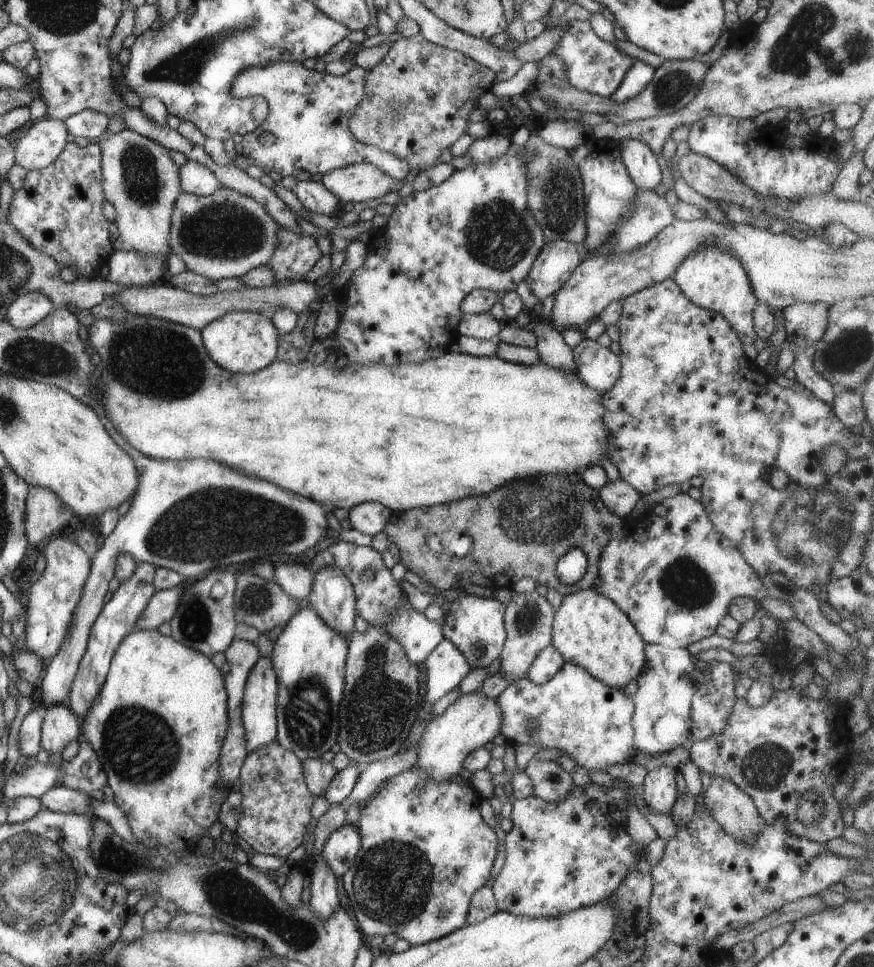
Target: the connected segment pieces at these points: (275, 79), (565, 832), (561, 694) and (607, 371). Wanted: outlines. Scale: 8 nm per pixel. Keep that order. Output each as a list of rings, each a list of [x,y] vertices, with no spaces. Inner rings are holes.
[[[276,57],[274,62],[266,64],[264,68],[262,66],[244,68],[233,80],[232,96],[236,96],[236,98],[262,96],[269,104],[269,113],[266,120],[256,130],[243,135],[241,141],[242,155],[254,159],[262,167],[266,166],[269,171],[274,170],[277,178],[296,174],[300,170],[310,172],[312,175],[317,172],[326,174],[326,172],[332,172],[332,170],[356,163],[368,163],[384,170],[394,180],[404,181],[411,172],[406,160],[396,158],[394,154],[382,151],[378,146],[358,142],[348,128],[350,116],[354,114],[354,110],[358,108],[358,104],[364,98],[364,86],[366,86],[366,70],[359,65],[352,66],[348,72],[340,76],[332,75],[326,71],[308,70],[299,62],[290,61],[287,57]],[[267,132],[276,137],[274,142],[268,146],[262,144],[262,134]]]
[[[621,777],[614,780],[611,787],[594,783],[574,786],[572,794],[558,802],[547,802],[534,796],[516,799],[509,816],[513,827],[506,835],[505,863],[492,884],[498,910],[526,918],[556,918],[608,900],[638,862],[642,847],[638,847],[627,832],[626,808],[634,803],[635,795],[639,793],[642,788]]]
[[[564,662],[562,668],[556,672],[554,676],[548,682],[544,684],[534,684],[528,678],[518,680],[516,682],[510,683],[497,697],[496,702],[502,710],[502,724],[500,724],[500,733],[504,734],[506,741],[515,744],[538,744],[541,748],[554,748],[554,750],[562,750],[564,754],[570,756],[572,760],[580,769],[590,770],[604,770],[617,772],[617,768],[621,765],[632,763],[634,760],[634,752],[636,752],[637,746],[634,744],[633,740],[633,714],[635,713],[634,701],[624,693],[623,689],[612,688],[611,686],[606,686],[604,682],[596,680],[595,676],[592,676],[588,670],[584,670],[581,666],[576,666],[572,662]]]
[[[583,338],[573,348],[574,360],[577,361],[577,376],[592,390],[606,392],[618,380],[622,368],[619,355],[615,354],[608,347],[600,345],[596,340]],[[584,350],[592,350],[594,356],[590,362],[579,361]]]

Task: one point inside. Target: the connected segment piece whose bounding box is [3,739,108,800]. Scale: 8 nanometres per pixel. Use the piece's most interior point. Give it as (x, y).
(29, 778)

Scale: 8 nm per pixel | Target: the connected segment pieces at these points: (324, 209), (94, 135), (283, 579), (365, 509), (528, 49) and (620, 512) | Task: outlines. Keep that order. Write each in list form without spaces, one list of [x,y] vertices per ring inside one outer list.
[[[312,179],[299,181],[293,191],[300,200],[300,204],[312,214],[334,216],[339,209],[340,200],[322,182],[315,182]]]
[[[84,109],[64,120],[68,132],[75,137],[97,142],[108,128],[109,116],[92,109]]]
[[[282,563],[274,566],[274,580],[294,600],[301,601],[309,596],[314,584],[314,576],[309,567],[302,564]]]
[[[362,502],[349,510],[348,519],[353,529],[374,536],[384,531],[392,511],[378,502]]]
[[[562,22],[556,26],[555,29],[546,27],[544,32],[535,39],[520,44],[520,46],[514,50],[516,56],[518,56],[518,60],[523,63],[538,62],[538,60],[542,60],[544,56],[553,53],[561,37],[558,30],[568,28],[568,24],[570,24],[570,22]]]
[[[624,479],[605,483],[598,489],[598,494],[604,506],[624,520],[634,510],[636,502],[643,498],[641,492],[630,486]]]

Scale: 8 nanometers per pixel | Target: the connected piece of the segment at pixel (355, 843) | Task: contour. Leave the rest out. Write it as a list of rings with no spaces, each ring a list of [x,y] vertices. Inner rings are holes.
[[[346,822],[342,828],[332,832],[324,844],[322,858],[330,870],[340,878],[354,864],[360,846],[359,829]]]

